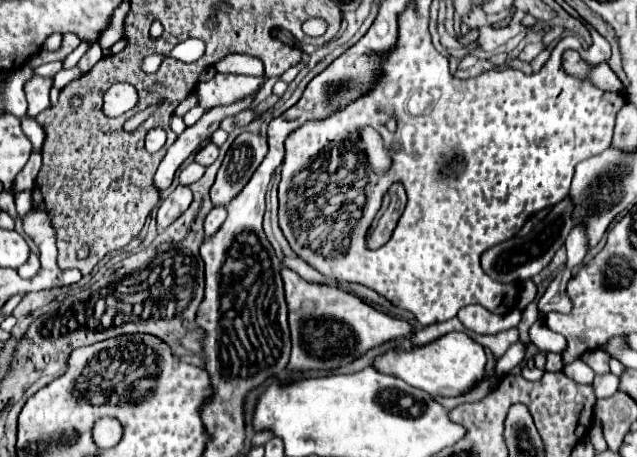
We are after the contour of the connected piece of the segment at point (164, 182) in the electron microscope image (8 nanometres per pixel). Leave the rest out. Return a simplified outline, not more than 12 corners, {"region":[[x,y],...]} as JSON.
{"region":[[254,97],[210,109],[168,149],[154,187],[170,187],[178,167],[218,129],[218,121],[246,109]]}

